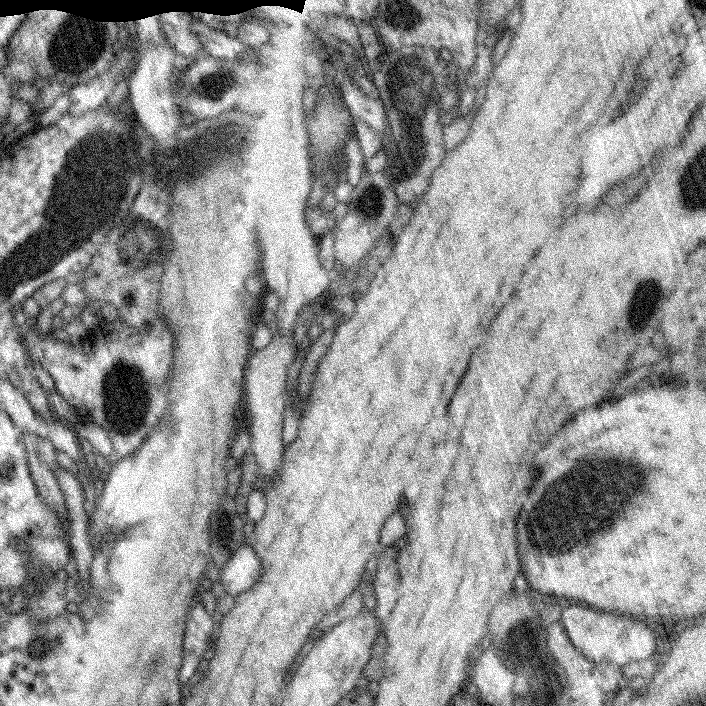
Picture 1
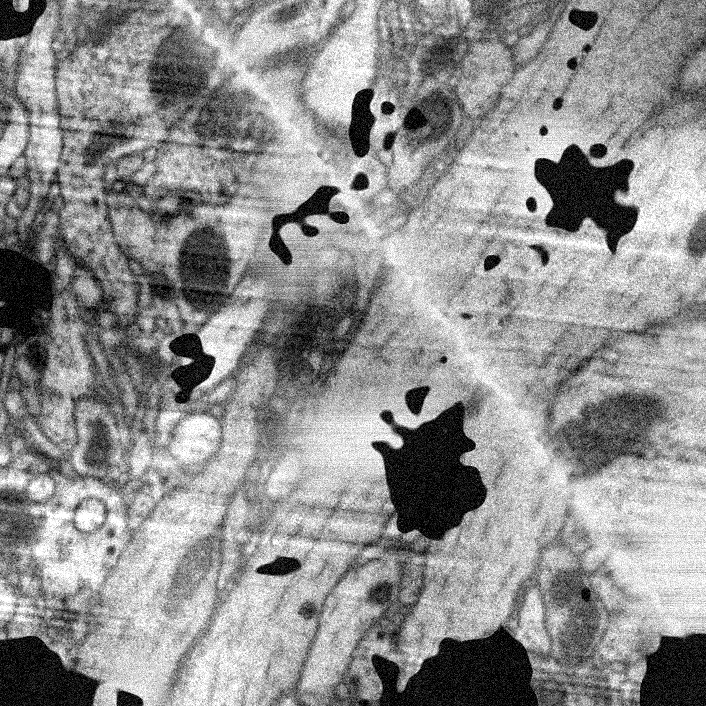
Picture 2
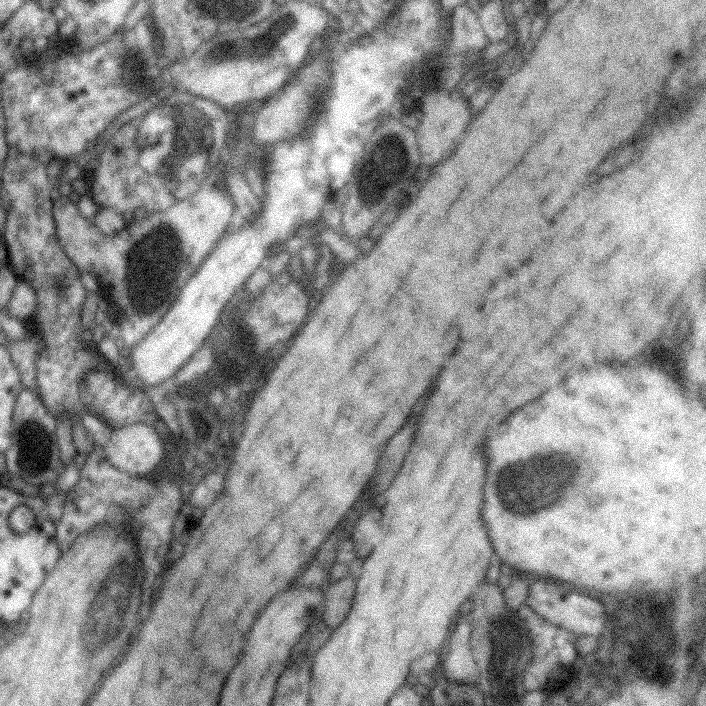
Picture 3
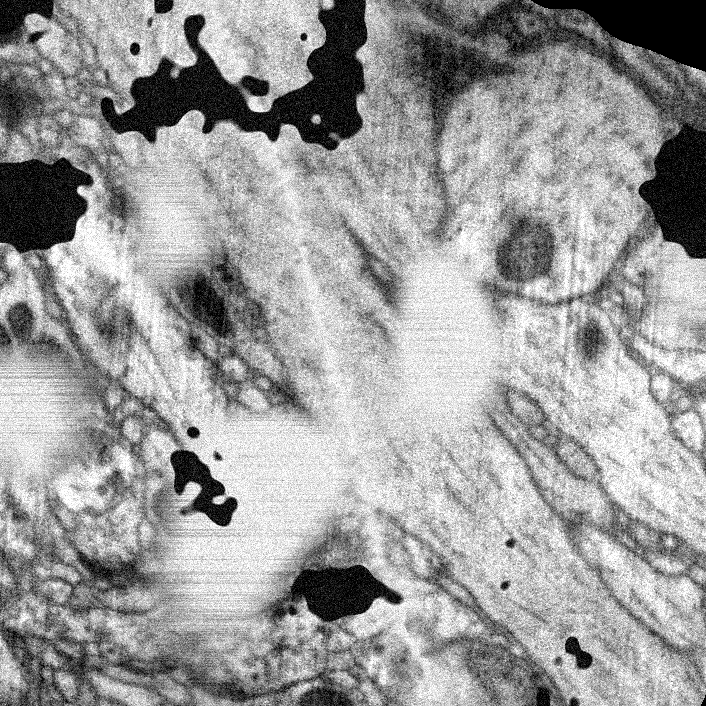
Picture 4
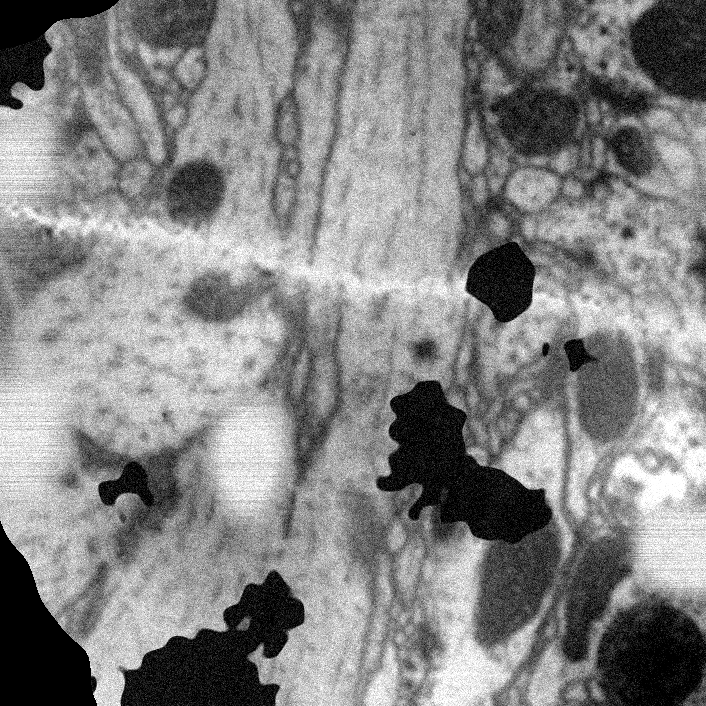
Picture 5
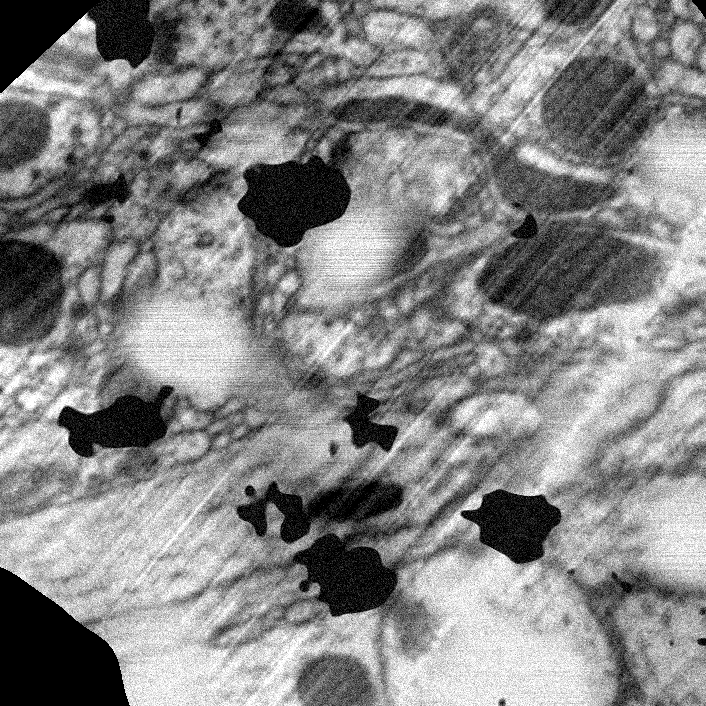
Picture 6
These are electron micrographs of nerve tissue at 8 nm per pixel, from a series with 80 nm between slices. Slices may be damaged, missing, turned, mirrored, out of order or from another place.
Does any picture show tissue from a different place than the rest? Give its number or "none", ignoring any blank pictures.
none

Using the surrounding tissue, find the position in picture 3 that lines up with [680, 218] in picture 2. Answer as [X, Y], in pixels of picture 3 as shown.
[636, 265]

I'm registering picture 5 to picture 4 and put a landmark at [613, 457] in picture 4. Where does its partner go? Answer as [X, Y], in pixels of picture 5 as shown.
[265, 97]

